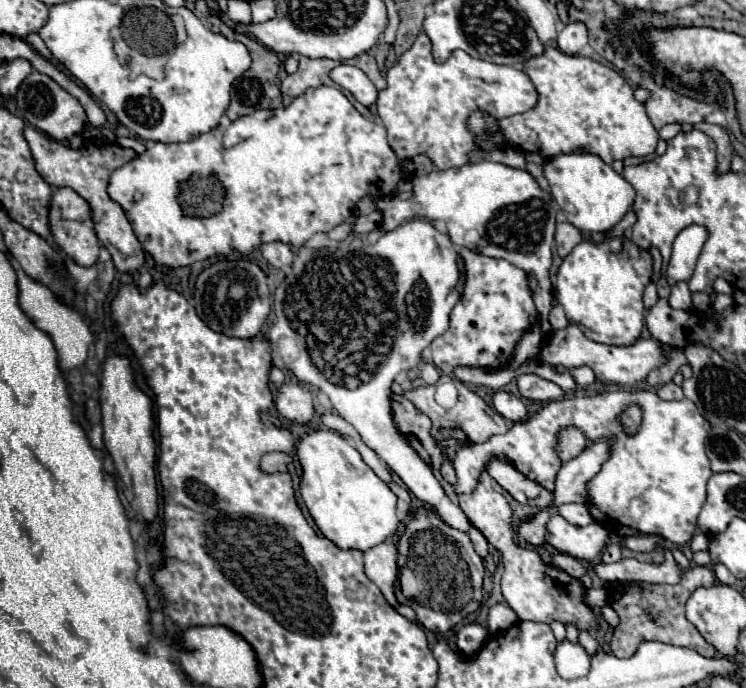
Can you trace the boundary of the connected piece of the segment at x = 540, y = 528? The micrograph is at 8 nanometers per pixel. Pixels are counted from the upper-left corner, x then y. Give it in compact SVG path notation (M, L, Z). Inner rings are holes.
M542 509L530 521L520 523L518 537L524 543L530 543L530 545L542 545L542 543L546 543L544 541L544 533L546 533L546 523L548 523L550 517L552 517L552 509Z

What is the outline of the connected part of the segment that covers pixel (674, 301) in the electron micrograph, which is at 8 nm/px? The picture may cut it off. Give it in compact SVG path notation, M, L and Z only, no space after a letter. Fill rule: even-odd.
M682 281L682 283L676 283L672 287L672 295L668 299L668 303L672 305L672 309L682 309L682 311L692 311L692 299L690 299L690 289L688 285Z

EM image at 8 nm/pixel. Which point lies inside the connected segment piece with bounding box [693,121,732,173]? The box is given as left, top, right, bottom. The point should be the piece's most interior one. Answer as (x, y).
(723, 148)

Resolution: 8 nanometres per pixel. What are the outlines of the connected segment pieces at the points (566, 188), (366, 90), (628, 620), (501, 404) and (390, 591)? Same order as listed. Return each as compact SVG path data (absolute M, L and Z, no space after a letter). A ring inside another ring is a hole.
M584 149L548 157L544 163L544 177L550 185L554 201L558 205L570 203L574 207L574 213L568 213L566 219L582 233L610 231L626 215L628 207L634 201L632 185L628 185L628 181L618 175L610 165L606 165L600 157Z
M340 65L340 67L332 69L330 77L336 85L350 91L354 95L354 99L360 101L362 105L370 107L372 103L376 103L378 89L372 85L372 81L366 77L366 73L362 69L350 67L350 65Z
M706 567L686 569L678 585L646 585L646 583L614 583L614 589L620 591L620 597L612 599L614 611L620 615L620 625L614 629L610 649L616 657L632 657L638 645L644 641L660 641L668 645L680 645L698 651L704 657L714 657L716 649L704 641L698 629L686 619L684 605L688 597L698 587L712 587L716 583L714 573Z
M496 393L494 395L494 409L508 421L512 423L518 423L518 421L524 421L528 417L528 407L522 399L510 395L510 393Z
M390 541L376 545L364 553L364 573L368 575L368 579L372 579L380 587L380 591L384 593L386 601L392 607L400 605L394 593L394 587L398 581L396 547Z

